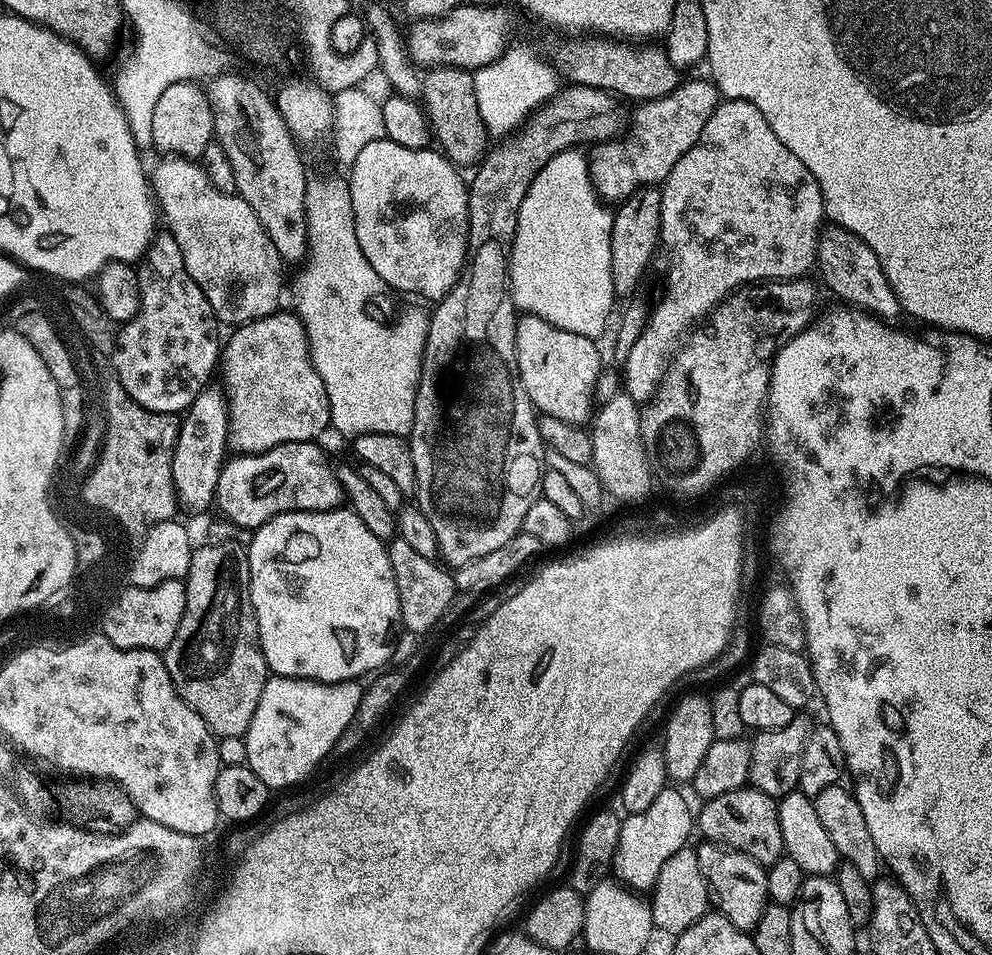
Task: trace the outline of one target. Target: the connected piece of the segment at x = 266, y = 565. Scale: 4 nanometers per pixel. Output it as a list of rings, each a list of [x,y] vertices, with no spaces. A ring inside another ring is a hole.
[[[344,506],[334,508],[331,512],[283,512],[280,516],[267,520],[261,528],[255,529],[251,536],[252,541],[247,541],[246,544],[248,565],[252,575],[248,583],[248,593],[256,615],[256,629],[260,635],[260,645],[271,675],[289,676],[299,680],[317,680],[323,684],[337,684],[346,680],[359,681],[360,676],[366,675],[367,672],[370,672],[369,674],[379,673],[392,660],[394,643],[392,627],[400,624],[398,586],[394,582],[394,570],[390,566],[385,541],[374,538],[374,534],[366,530],[366,522],[362,522],[362,518],[358,518],[356,512]]]

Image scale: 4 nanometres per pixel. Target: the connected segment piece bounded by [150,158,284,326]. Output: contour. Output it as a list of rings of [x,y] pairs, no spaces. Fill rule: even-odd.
[[[183,158],[161,160],[164,161],[157,166],[156,173],[151,173],[150,176],[155,203],[162,213],[163,223],[164,220],[168,223],[165,224],[167,231],[172,233],[174,242],[178,242],[178,250],[182,250],[182,262],[186,262],[190,278],[194,278],[202,294],[206,294],[206,302],[210,302],[217,321],[221,325],[239,326],[273,315],[281,307],[280,283],[284,280],[280,273],[282,261],[270,234],[266,234],[254,210],[250,210],[250,206],[240,196],[214,190],[210,178],[206,178],[199,163]]]

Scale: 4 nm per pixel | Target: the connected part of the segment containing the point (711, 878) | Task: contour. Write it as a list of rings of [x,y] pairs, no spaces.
[[[700,842],[694,851],[698,866],[702,866],[702,878],[706,878],[713,905],[738,926],[738,930],[751,933],[758,926],[762,914],[770,903],[770,889],[765,865],[741,852],[731,851],[711,842]]]

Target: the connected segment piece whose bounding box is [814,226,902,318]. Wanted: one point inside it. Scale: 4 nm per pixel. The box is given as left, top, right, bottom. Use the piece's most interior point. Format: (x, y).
(850, 270)

